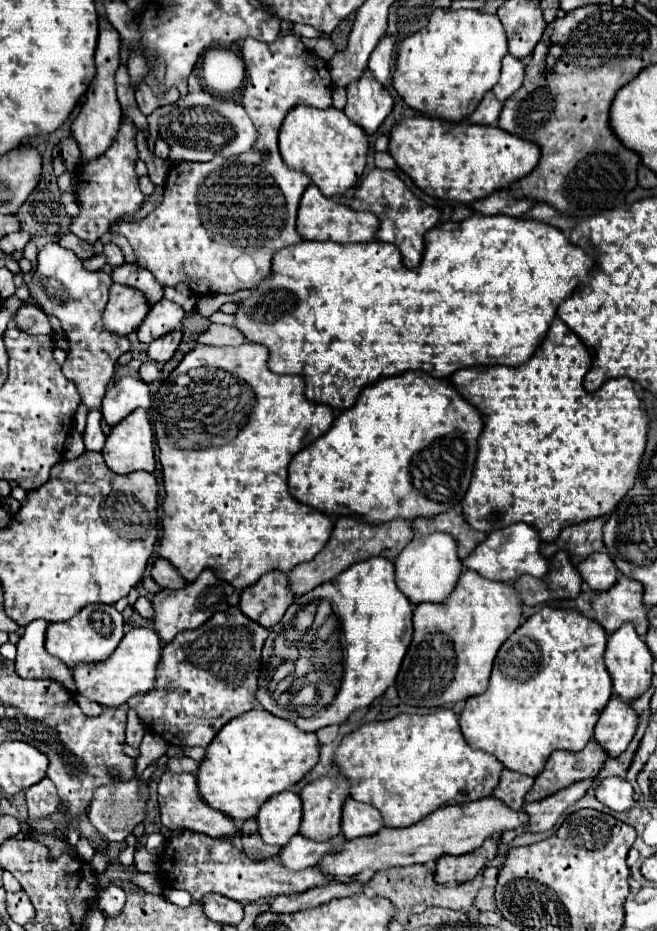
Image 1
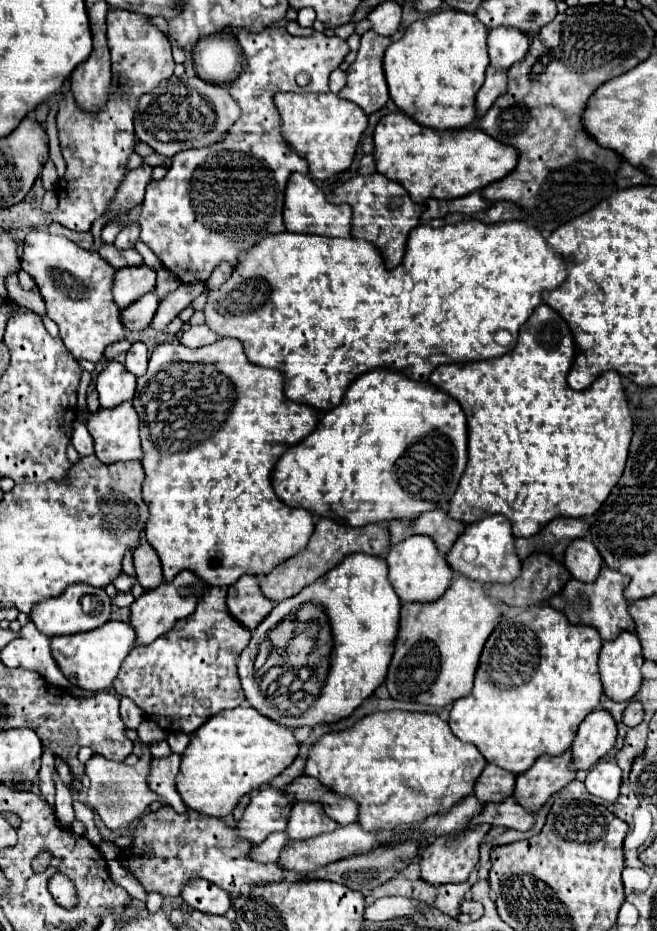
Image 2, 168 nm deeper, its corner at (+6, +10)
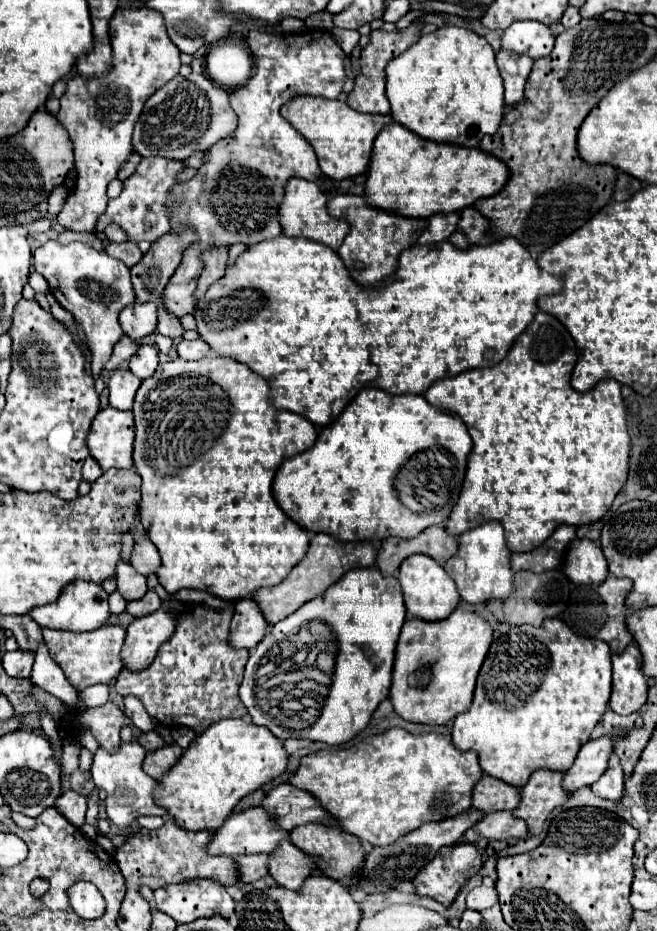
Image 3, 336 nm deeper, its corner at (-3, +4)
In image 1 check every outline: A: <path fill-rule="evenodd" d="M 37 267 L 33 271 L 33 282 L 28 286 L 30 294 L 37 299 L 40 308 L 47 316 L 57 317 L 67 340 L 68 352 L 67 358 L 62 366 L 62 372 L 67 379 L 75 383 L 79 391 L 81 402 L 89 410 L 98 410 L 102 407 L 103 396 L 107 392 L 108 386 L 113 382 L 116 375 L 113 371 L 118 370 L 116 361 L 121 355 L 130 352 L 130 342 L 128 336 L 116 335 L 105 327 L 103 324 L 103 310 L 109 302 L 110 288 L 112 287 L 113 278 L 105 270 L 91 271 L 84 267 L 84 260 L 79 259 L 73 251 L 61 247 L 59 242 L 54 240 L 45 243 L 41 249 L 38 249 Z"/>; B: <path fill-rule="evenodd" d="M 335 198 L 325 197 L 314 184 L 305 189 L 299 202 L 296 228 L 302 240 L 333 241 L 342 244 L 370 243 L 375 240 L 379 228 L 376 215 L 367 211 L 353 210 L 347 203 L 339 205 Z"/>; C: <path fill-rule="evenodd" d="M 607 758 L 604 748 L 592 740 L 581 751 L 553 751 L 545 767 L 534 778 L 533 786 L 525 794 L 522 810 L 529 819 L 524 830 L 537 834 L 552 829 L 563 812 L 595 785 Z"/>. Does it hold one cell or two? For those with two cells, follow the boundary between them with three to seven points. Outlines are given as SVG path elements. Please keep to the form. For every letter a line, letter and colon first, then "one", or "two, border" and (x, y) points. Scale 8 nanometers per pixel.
A: one
B: one
C: two, border (595, 779), (586, 778), (561, 788), (539, 800), (524, 802)

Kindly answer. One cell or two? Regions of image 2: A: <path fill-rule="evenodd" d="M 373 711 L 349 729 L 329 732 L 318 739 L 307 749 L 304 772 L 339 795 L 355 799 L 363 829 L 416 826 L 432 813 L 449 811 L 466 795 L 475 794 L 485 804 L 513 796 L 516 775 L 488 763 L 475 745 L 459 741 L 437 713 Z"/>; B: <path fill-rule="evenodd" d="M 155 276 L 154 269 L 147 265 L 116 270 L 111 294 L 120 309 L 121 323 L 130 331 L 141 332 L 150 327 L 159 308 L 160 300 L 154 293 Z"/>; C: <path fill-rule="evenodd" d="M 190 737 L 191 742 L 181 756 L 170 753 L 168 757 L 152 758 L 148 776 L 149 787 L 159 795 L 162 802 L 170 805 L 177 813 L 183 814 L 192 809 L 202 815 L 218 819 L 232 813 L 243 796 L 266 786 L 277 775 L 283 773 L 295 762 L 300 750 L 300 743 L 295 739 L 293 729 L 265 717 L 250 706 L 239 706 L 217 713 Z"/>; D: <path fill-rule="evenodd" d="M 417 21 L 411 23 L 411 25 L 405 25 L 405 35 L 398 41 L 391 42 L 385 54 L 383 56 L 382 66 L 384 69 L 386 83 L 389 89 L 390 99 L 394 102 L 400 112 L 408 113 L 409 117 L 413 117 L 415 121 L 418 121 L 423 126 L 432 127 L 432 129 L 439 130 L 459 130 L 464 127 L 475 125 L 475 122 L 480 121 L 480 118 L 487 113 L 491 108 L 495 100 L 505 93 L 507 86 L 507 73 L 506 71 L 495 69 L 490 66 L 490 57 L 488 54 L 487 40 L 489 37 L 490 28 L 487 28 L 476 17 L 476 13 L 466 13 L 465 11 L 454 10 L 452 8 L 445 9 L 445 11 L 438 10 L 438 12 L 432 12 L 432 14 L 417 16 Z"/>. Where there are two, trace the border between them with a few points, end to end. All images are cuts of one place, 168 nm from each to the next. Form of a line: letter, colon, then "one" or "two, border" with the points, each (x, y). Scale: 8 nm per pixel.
A: two, border (488, 763), (474, 782), (474, 793)
B: two, border (153, 291), (146, 292), (120, 310)
C: two, border (181, 756), (179, 770), (175, 777), (176, 790), (188, 808)
D: two, border (489, 65), (485, 70), (483, 82), (474, 98), (475, 121)

